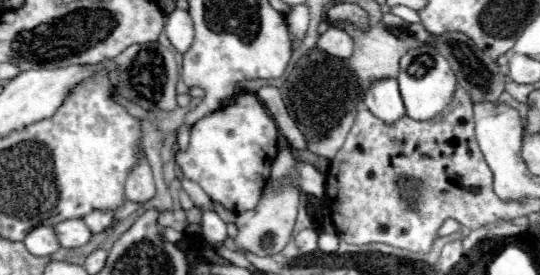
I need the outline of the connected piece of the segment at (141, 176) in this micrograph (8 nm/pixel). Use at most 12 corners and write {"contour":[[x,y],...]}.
{"contour":[[146,156],[126,178],[126,198],[146,202],[154,196]]}

